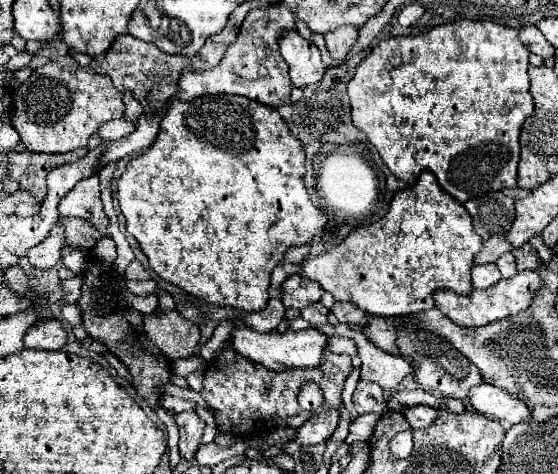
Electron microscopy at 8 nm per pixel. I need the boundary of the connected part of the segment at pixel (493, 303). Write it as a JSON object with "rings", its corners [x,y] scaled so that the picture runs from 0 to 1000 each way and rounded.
{"rings":[[[934,572],[923,584],[912,589],[894,589],[891,597],[884,597],[873,610],[848,610],[841,622],[819,622],[812,614],[783,614],[776,618],[776,635],[780,648],[801,665],[808,677],[815,677],[819,686],[833,686],[833,690],[866,690],[880,677],[891,673],[905,673],[912,665],[923,665],[930,656],[941,656],[952,643],[955,618],[966,610],[970,589],[962,584],[959,572]]]}

